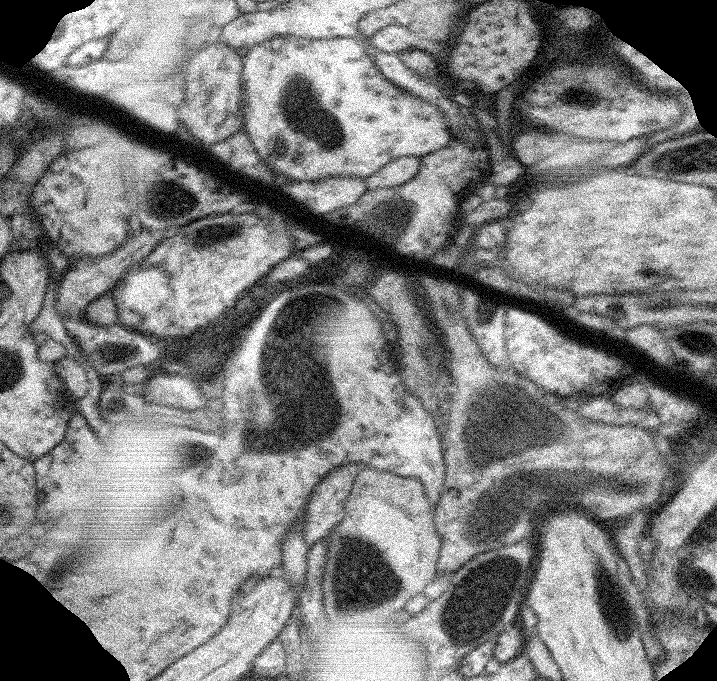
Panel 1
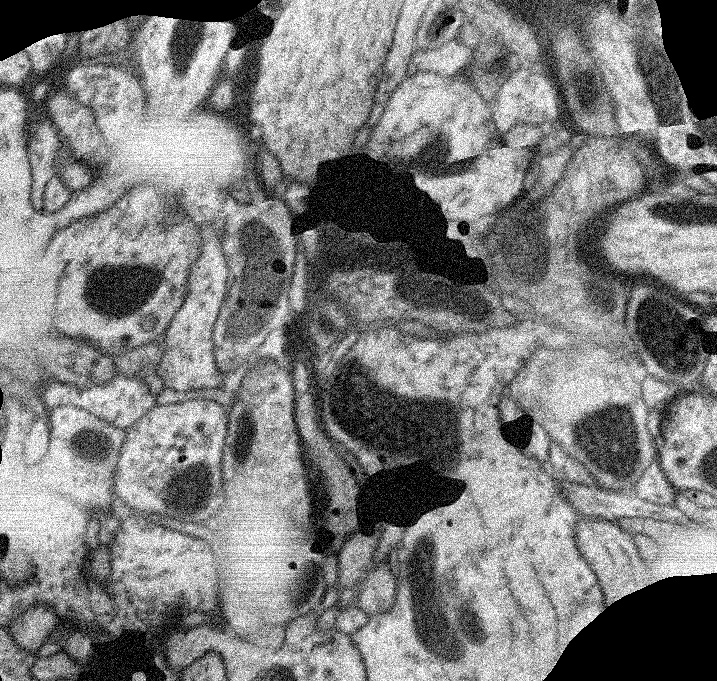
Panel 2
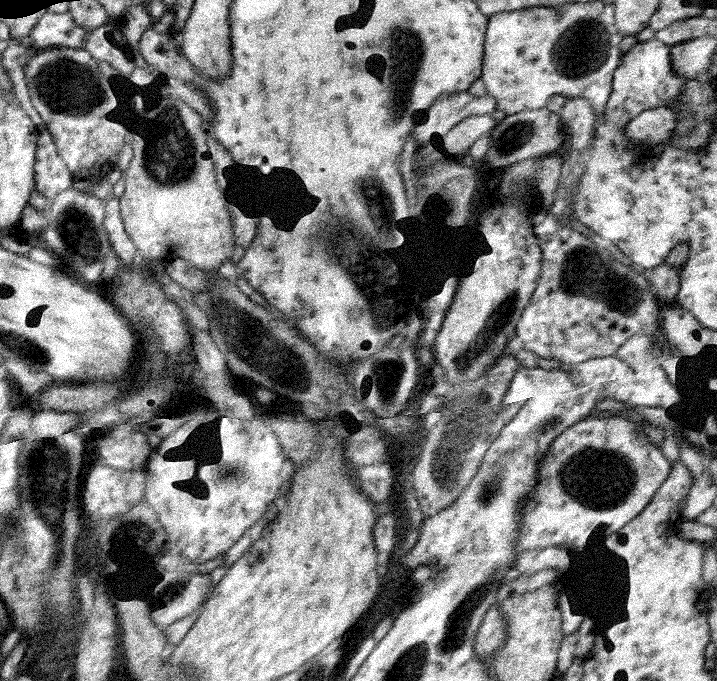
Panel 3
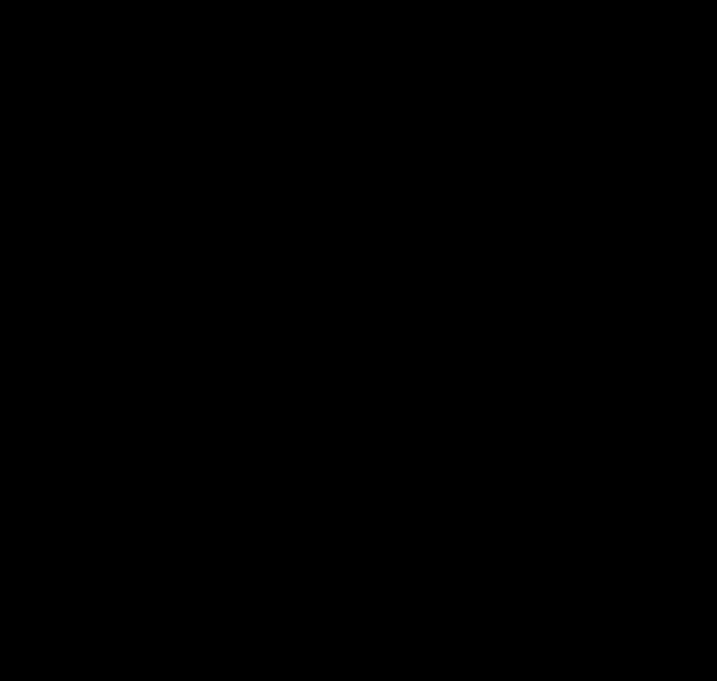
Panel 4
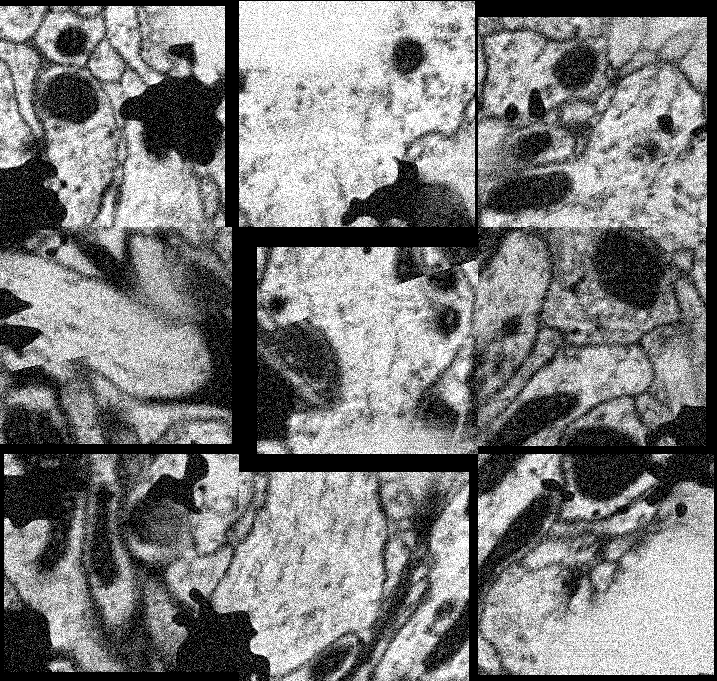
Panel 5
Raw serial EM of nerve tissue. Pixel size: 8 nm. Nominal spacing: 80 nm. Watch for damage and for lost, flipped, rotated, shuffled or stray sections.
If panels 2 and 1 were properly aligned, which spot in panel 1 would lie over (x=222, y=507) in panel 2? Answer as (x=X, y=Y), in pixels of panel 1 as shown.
(x=156, y=236)

